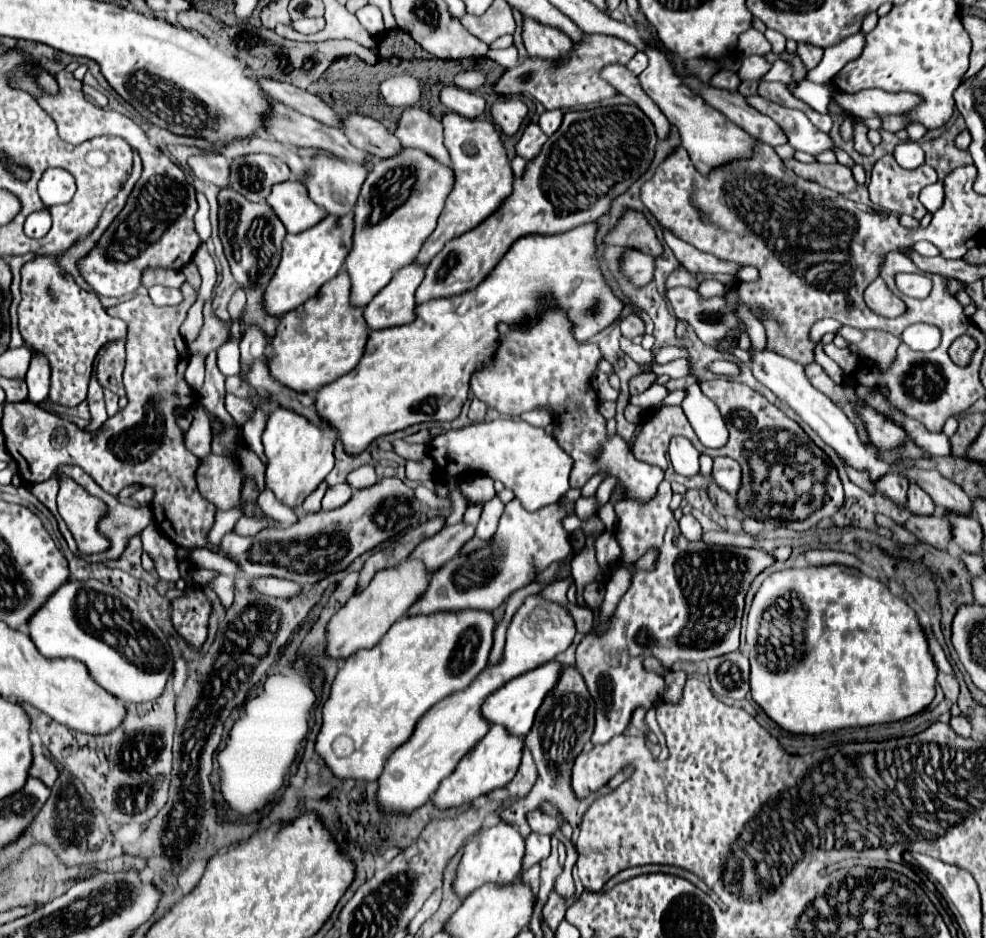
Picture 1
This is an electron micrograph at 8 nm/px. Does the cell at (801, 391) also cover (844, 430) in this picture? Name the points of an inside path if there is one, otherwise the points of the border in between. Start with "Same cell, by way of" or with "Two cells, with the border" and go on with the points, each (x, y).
Same cell, by way of (819, 409)

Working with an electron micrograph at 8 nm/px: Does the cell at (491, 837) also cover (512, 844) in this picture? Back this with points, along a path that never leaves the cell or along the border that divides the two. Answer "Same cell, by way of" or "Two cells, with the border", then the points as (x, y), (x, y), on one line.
Same cell, by way of (496, 848)

